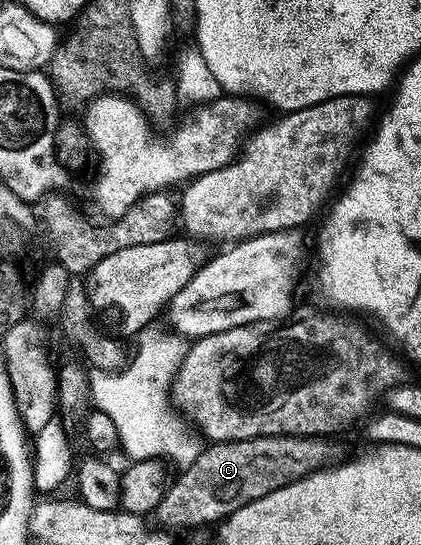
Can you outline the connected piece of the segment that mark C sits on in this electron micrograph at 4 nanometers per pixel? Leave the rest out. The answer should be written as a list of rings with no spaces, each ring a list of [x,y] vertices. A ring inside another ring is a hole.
[[[272,435],[271,437],[255,437],[247,441],[231,441],[230,443],[209,443],[202,450],[201,456],[190,468],[182,470],[178,479],[168,484],[165,495],[159,501],[155,512],[160,526],[165,529],[173,527],[201,527],[204,523],[220,524],[228,519],[231,513],[243,509],[251,501],[259,501],[259,497],[267,497],[267,493],[275,493],[275,489],[283,489],[283,485],[293,483],[297,479],[328,467],[334,462],[333,447],[328,438],[311,435]]]

